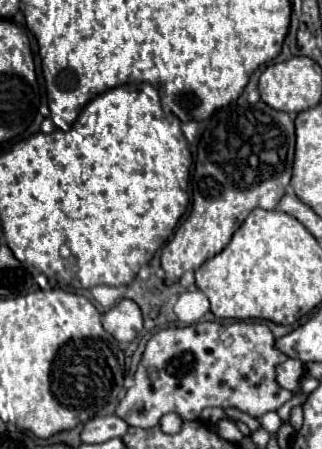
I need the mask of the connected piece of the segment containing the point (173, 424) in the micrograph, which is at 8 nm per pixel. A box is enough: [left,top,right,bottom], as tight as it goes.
[161,413,181,433]

